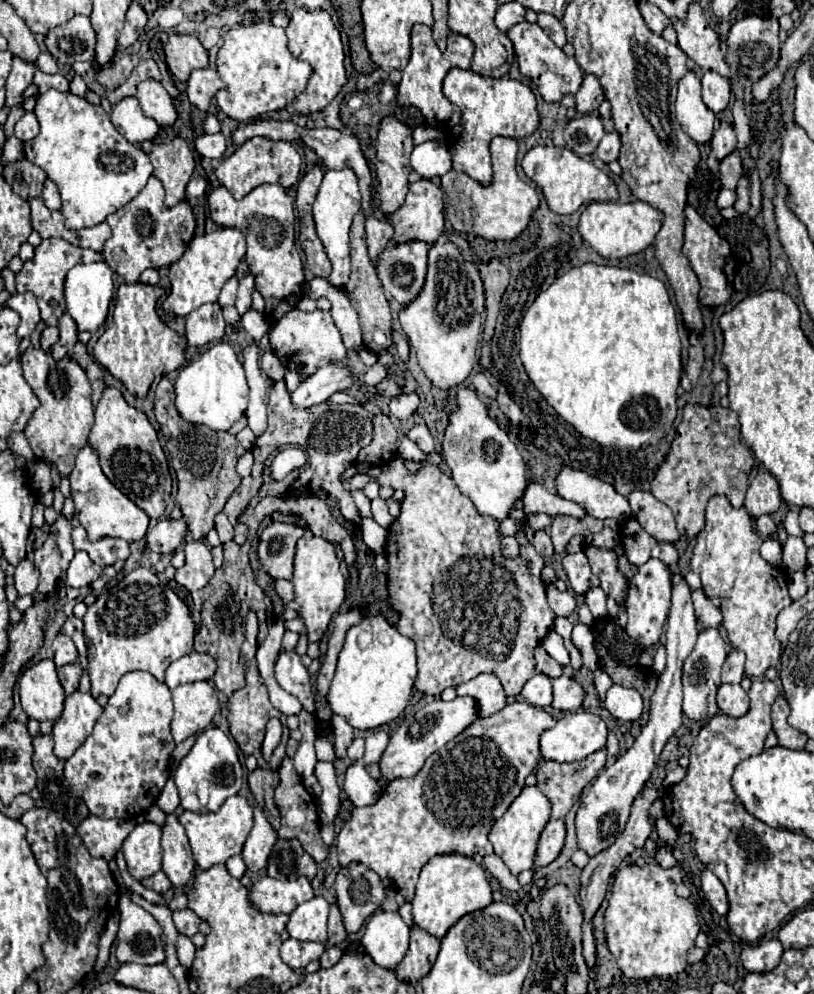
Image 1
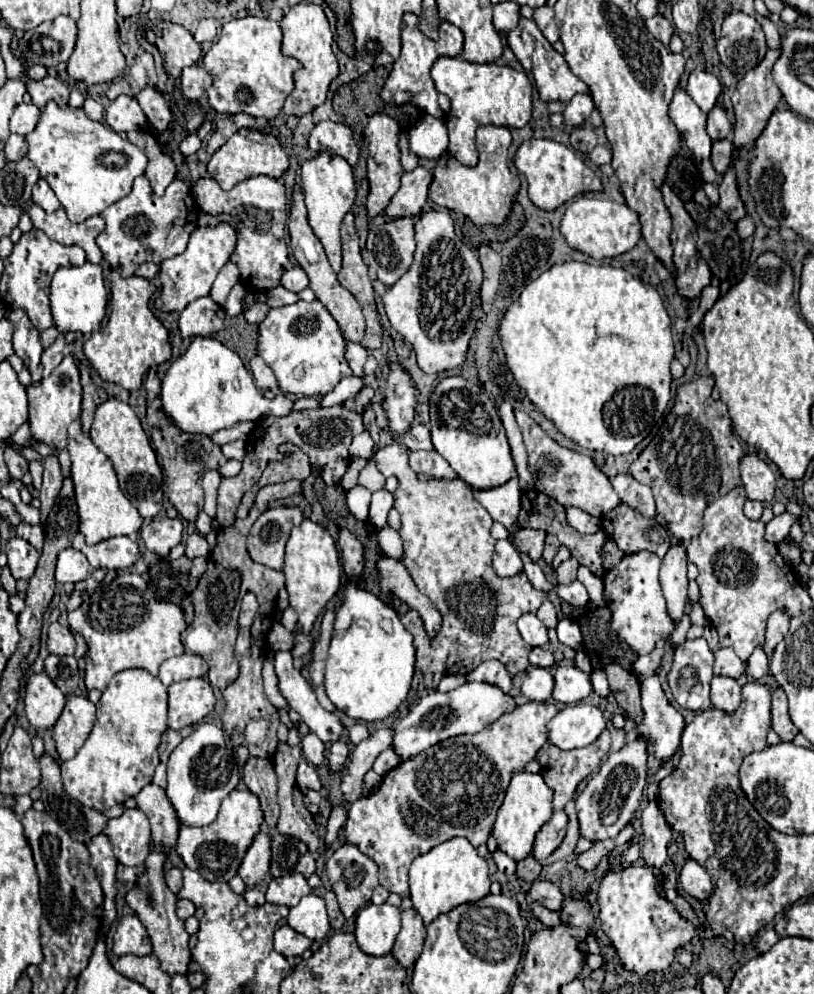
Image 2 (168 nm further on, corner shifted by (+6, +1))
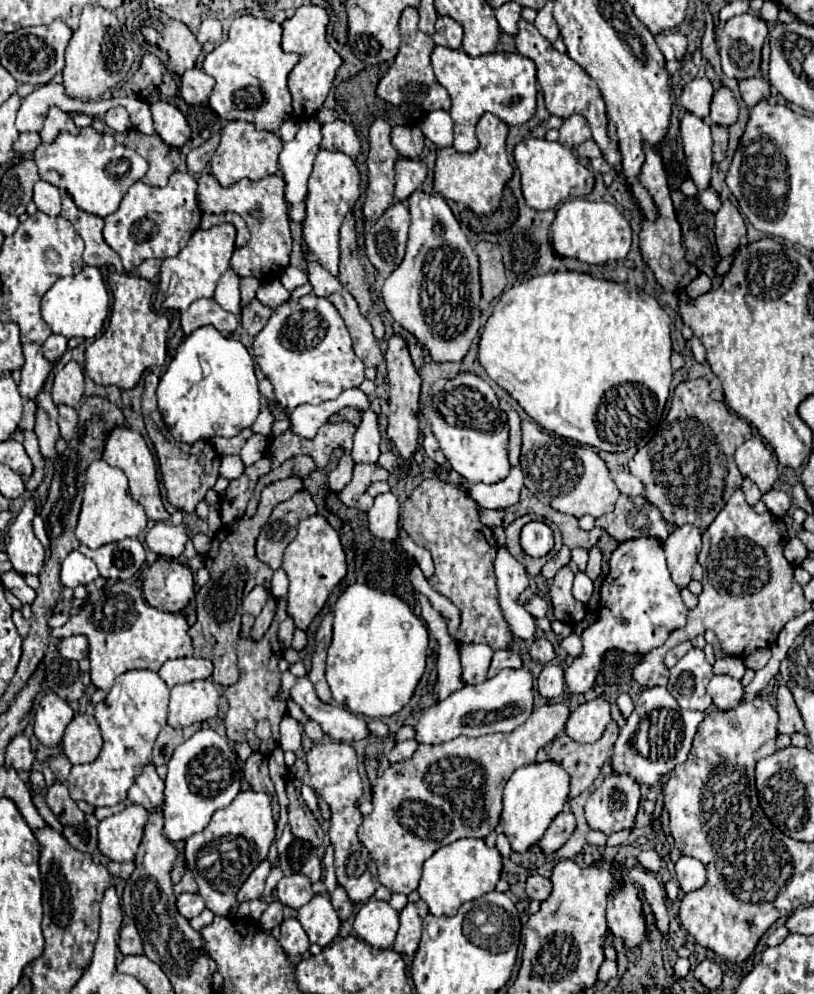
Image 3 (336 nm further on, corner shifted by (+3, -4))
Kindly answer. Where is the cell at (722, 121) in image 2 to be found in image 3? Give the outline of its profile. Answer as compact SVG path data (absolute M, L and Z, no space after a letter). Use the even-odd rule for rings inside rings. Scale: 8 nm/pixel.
M720 86L714 96L712 96L712 106L710 106L710 118L714 124L730 126L738 118L738 104L730 88Z

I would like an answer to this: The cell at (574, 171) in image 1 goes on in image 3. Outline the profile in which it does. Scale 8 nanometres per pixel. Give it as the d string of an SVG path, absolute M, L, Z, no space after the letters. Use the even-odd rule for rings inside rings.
M524 138L514 148L514 160L520 170L520 182L524 188L524 200L534 210L550 210L568 198L588 196L594 188L594 176L584 168L572 150L560 142L548 142L544 138Z

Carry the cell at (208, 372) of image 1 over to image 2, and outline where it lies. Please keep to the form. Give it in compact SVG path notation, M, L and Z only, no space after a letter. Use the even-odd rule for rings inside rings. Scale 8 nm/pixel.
M211 337L193 339L185 355L171 363L161 387L163 409L171 421L187 433L203 435L213 435L215 431L233 427L239 421L259 421L265 415L289 415L295 403L283 393L279 393L279 399L265 399L257 391L253 375L245 369L239 355Z

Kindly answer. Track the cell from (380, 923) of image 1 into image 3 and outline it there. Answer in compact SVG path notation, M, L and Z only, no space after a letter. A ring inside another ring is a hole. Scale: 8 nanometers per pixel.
M370 898L358 910L354 930L374 948L390 948L398 932L398 912L388 902Z

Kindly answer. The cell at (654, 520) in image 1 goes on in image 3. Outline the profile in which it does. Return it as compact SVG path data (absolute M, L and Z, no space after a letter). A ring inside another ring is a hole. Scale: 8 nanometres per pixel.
M628 470L618 472L618 474L614 476L614 482L616 482L618 490L620 490L622 494L626 494L626 496L642 496L642 494L644 494L642 482L640 482L636 476L632 476Z

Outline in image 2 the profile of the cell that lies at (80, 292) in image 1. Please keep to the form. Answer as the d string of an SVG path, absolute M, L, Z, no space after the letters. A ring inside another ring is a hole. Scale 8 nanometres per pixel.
M85 263L81 267L63 267L53 275L51 281L51 313L55 319L55 327L59 331L79 331L91 333L97 331L107 311L107 289L103 281L101 265Z

